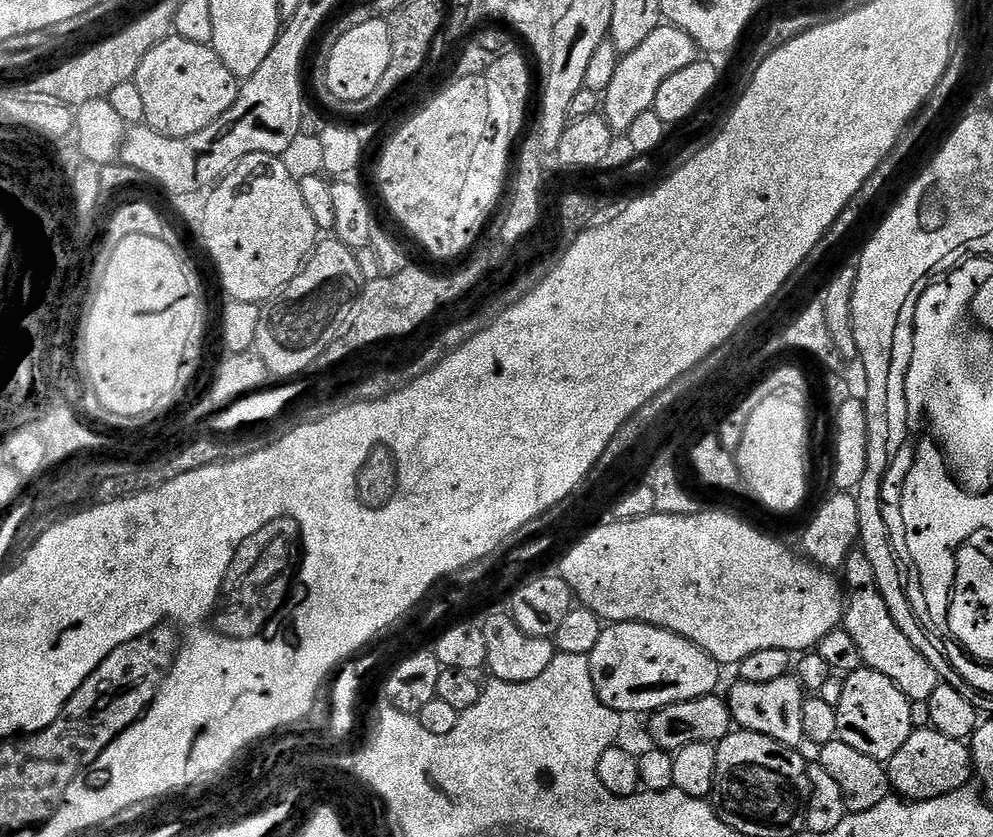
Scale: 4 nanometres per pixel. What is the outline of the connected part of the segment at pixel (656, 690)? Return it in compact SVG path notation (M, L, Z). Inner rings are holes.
M639 622L609 623L587 658L598 698L621 714L651 714L671 704L713 695L722 672L716 659L694 642L655 624Z

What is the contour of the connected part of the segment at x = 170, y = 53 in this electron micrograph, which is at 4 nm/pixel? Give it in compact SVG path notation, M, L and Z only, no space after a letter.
M175 34L149 50L138 66L135 82L146 110L144 124L170 138L186 138L198 134L198 130L206 130L206 126L234 106L240 93L236 75L226 70L222 58L211 46L186 42L186 38Z

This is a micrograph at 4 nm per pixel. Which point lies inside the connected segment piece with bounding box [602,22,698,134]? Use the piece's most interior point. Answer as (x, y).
(638, 73)

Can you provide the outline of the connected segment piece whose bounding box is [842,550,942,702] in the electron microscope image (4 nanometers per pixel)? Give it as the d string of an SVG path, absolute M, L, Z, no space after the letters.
M854 550L849 554L848 561L844 563L842 576L850 593L846 600L842 626L850 634L850 638L854 638L854 643L862 653L864 667L873 668L878 674L890 678L890 682L894 682L894 686L902 690L902 694L908 701L928 701L930 694L934 694L934 690L942 682L940 675L936 673L934 666L930 666L926 657L916 649L914 642L910 642L910 638L902 634L898 622L894 622L880 589L876 587L870 558L866 558L862 550Z

